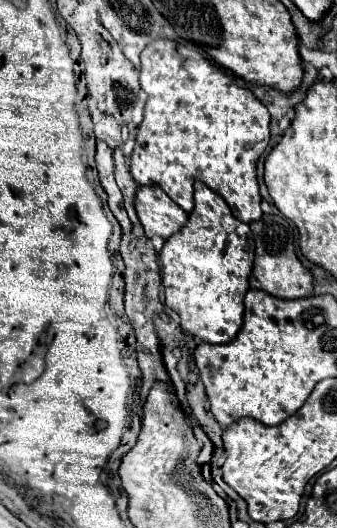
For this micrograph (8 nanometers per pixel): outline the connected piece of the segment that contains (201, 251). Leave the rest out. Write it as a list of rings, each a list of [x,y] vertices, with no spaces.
[[[202,181],[194,183],[194,209],[188,217],[188,223],[174,235],[170,235],[158,253],[162,267],[162,287],[164,287],[164,305],[178,313],[180,327],[188,331],[192,337],[204,343],[230,343],[240,327],[244,315],[244,295],[250,289],[248,277],[252,273],[254,263],[254,241],[250,227],[238,221],[226,201],[206,187]]]

